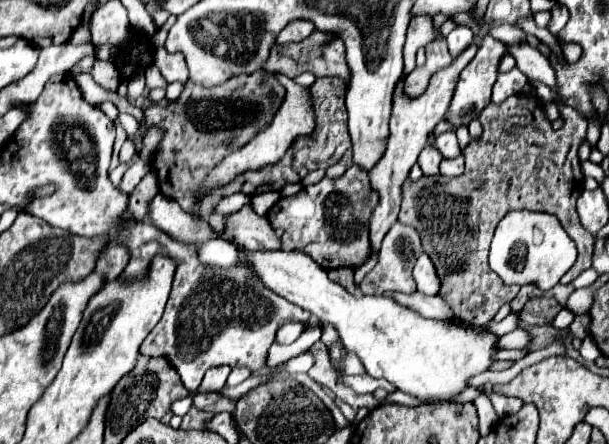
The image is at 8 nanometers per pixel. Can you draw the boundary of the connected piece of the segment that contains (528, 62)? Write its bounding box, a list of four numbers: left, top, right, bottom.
[507,42,553,88]

